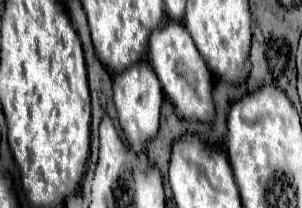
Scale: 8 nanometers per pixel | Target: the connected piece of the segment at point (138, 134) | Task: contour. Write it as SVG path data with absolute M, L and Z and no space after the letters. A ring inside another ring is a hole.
M141 61L139 65L133 65L131 69L125 69L123 73L115 75L113 93L115 93L113 101L115 101L119 125L129 143L129 149L133 153L141 153L145 149L145 143L153 139L159 129L159 111L163 103L163 89L159 85L159 79L155 77L151 65L147 61Z

